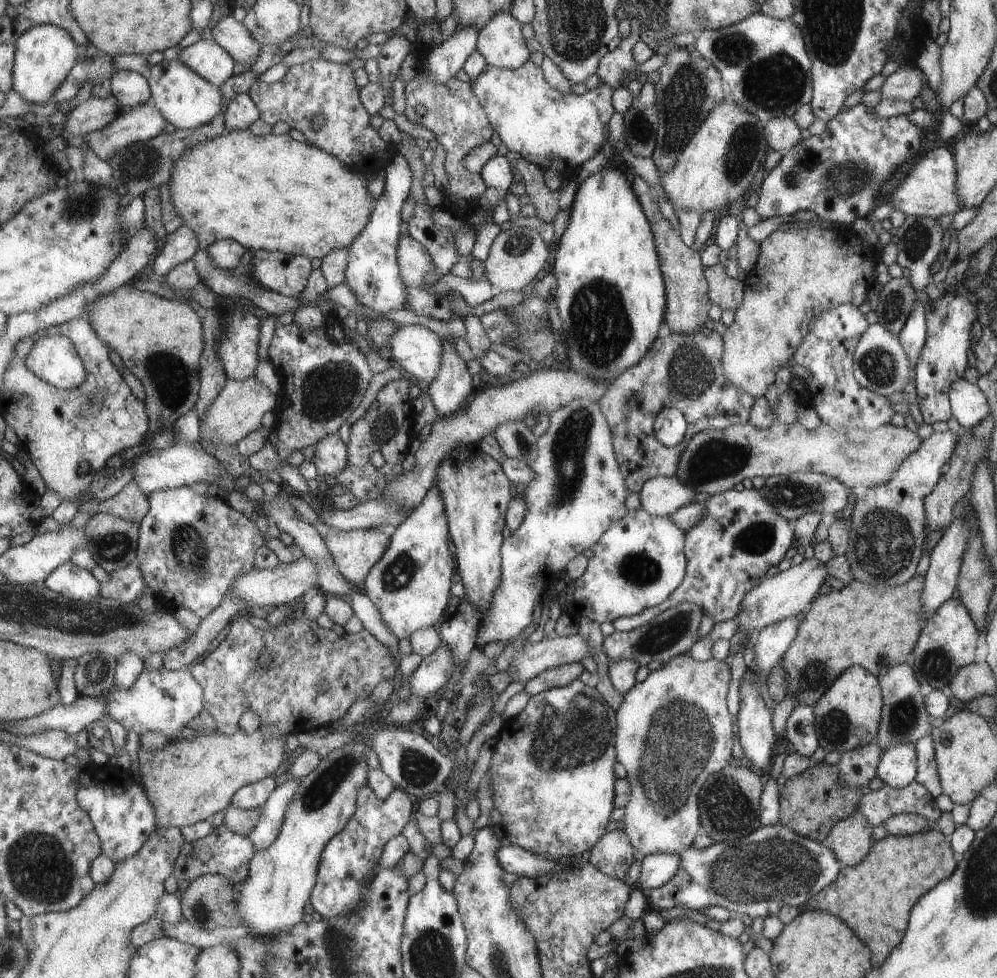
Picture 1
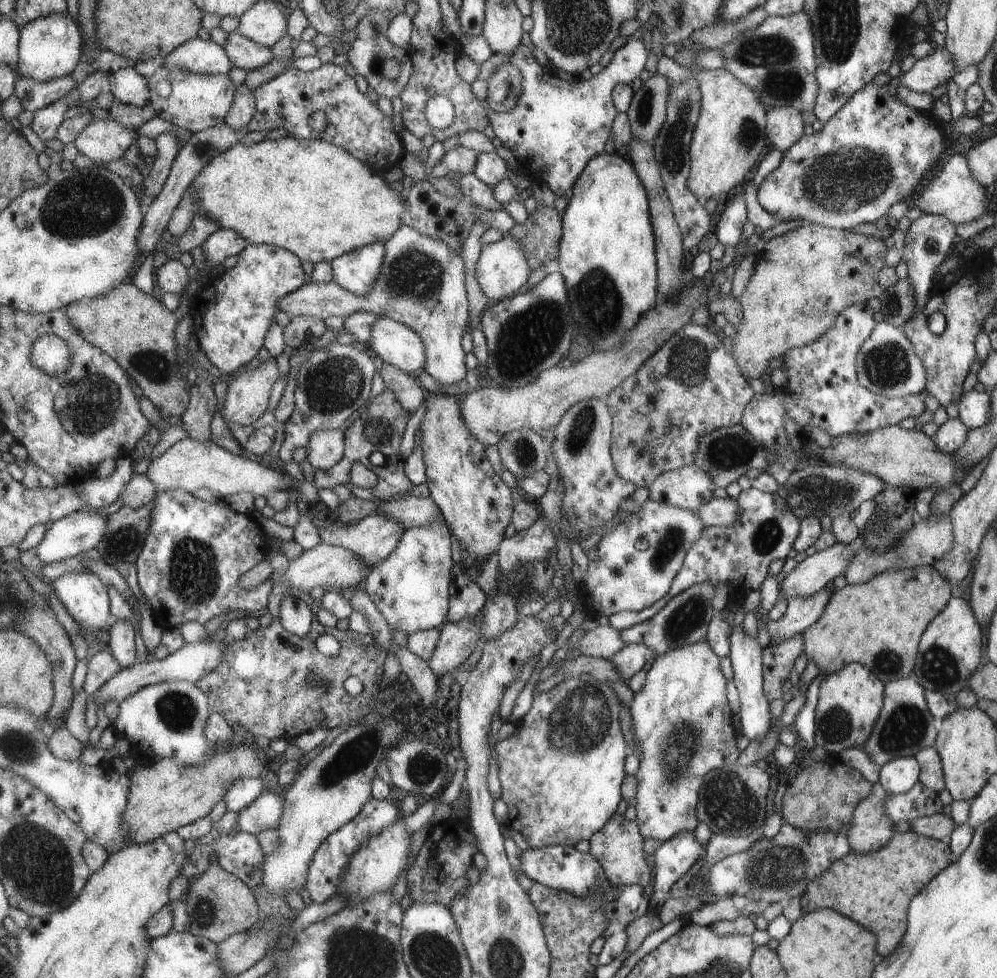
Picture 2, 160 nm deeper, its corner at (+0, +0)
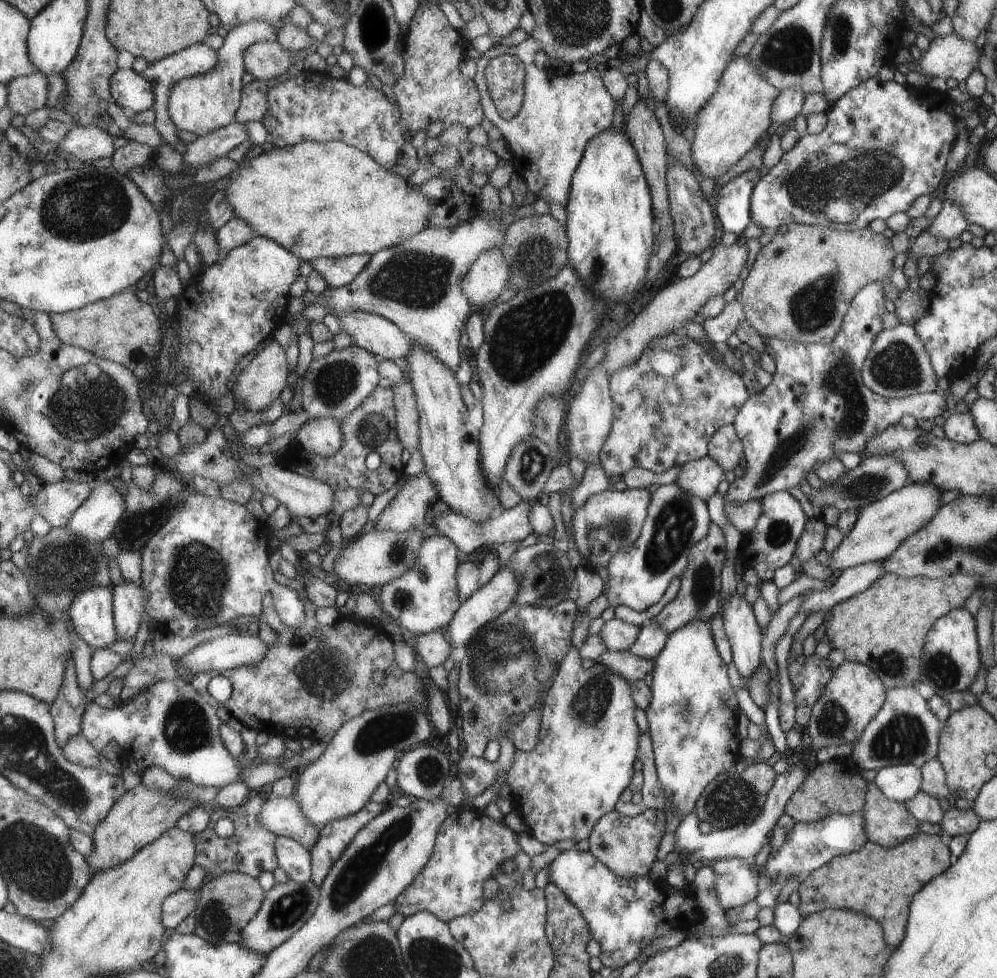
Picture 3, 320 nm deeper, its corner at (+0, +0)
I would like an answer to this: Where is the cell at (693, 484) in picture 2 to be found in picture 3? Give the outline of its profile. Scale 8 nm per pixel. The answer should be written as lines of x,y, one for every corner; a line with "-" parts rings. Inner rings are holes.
707,455
683,463
673,484
707,501
724,478
724,470

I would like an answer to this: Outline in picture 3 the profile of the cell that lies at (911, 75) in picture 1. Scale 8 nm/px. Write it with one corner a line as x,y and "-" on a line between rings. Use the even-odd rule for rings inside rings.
951,33
930,41
919,64
915,64
916,71
928,81
938,76
963,82
978,64
979,56
980,50
971,39
962,39

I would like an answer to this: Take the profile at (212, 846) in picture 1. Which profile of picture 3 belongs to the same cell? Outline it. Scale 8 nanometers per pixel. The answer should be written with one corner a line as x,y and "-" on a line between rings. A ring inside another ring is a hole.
253,795
236,809
218,809
212,814
209,826
195,835
198,848
196,864
206,870
209,878
217,878
226,872
243,873
257,878
261,872
273,872
280,866
276,853
276,840
279,835
260,821
261,809
265,803
265,798
-
221,818
229,818
235,826
234,833
230,837
221,838
215,832
215,824

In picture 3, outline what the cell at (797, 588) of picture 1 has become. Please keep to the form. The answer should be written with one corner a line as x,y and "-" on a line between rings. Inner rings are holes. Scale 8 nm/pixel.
911,482
862,507
852,529
831,553
828,567
832,572
842,571
861,563
885,559
901,545
901,542
911,537
936,516
941,506
940,495
940,490
931,483

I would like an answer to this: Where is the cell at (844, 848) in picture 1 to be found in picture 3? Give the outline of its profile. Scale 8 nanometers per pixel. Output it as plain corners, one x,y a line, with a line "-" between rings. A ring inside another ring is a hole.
875,782
866,783
861,816
864,818
867,840
882,847
891,848
899,845
919,832
917,830
919,822
916,818
913,818
905,803
890,801
888,798
885,798
884,791

